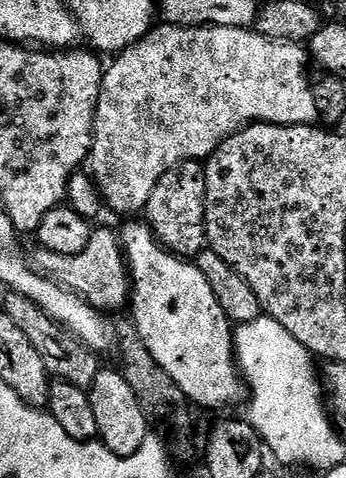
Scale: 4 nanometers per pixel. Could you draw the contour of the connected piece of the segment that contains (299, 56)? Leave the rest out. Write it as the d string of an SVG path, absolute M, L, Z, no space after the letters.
M157 24L149 33L141 37L141 41L136 42L133 46L128 46L127 49L122 50L120 54L112 59L113 62L104 67L105 75L103 76L103 84L99 92L99 104L95 112L95 124L93 125L93 147L89 150L87 159L88 169L91 171L91 177L97 183L97 188L101 192L102 203L106 207L109 206L117 214L133 214L129 216L137 216L142 213L147 204L147 200L151 200L151 192L155 188L155 184L159 184L159 180L171 168L175 168L180 162L192 162L194 160L208 159L209 155L213 154L218 148L219 144L224 138L230 138L232 134L236 134L238 130L245 129L246 126L252 126L255 122L266 122L267 124L279 124L280 126L311 126L318 121L317 109L315 108L315 100L313 99L313 87L311 85L311 78L305 75L305 58L307 62L307 50L304 45L296 42L277 42L275 39L265 38L263 35L254 32L249 28L242 28L239 26L174 26L172 24Z

